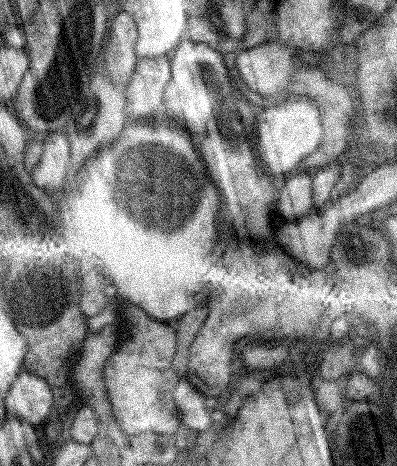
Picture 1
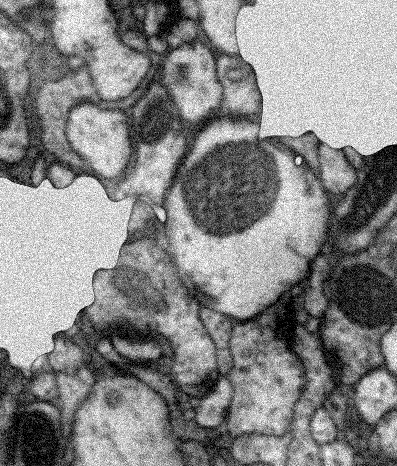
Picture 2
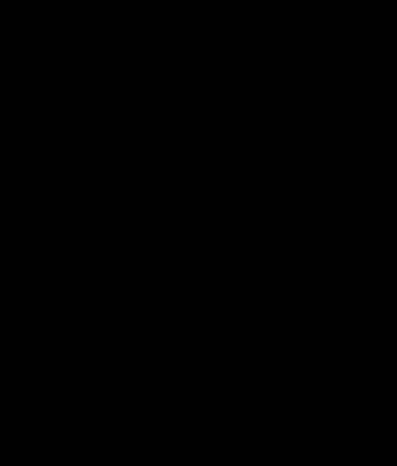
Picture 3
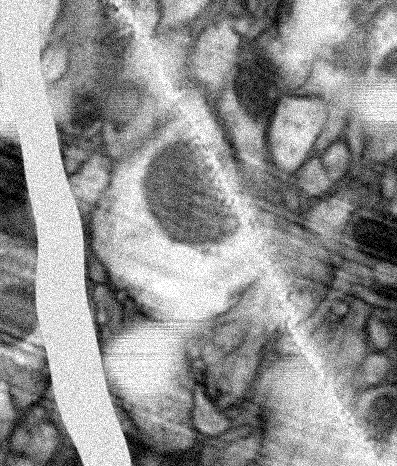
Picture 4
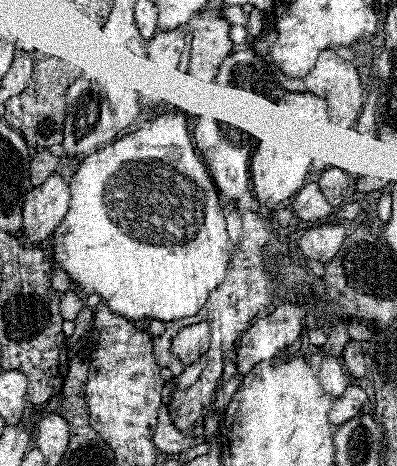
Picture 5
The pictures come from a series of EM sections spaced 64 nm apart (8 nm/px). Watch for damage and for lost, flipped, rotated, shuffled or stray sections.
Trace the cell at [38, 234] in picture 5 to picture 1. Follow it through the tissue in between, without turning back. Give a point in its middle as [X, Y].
[52, 170]

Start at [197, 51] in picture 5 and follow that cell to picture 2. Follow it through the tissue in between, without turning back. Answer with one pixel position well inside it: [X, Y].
[188, 73]

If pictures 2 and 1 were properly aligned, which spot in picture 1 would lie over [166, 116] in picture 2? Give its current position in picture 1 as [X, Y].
[220, 115]

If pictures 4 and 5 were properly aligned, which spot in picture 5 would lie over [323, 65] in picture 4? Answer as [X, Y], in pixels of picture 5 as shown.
[331, 59]

